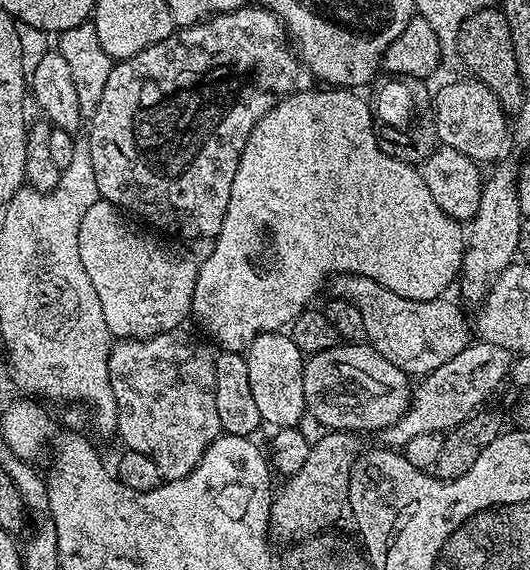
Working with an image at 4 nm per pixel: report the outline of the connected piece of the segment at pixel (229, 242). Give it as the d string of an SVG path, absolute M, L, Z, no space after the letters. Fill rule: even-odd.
M313 88L300 90L296 94L285 94L279 102L254 124L250 136L246 140L246 148L242 148L242 156L238 160L238 172L234 176L234 185L230 187L230 204L226 208L226 220L222 220L222 228L214 239L212 254L208 254L198 266L196 283L194 284L194 300L191 317L200 321L200 326L220 345L221 351L239 354L247 351L248 345L260 334L271 330L283 331L303 310L313 305L312 297L320 290L320 285L327 283L337 274L361 274L370 280L378 280L390 292L398 292L398 296L406 296L410 300L434 300L445 293L448 285L457 281L460 265L464 259L465 231L456 219L446 216L434 196L430 196L430 188L422 180L419 169L415 165L399 162L386 152L382 152L376 143L376 132L372 129L372 107L369 99L359 98L359 93L348 88Z

